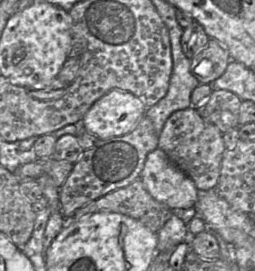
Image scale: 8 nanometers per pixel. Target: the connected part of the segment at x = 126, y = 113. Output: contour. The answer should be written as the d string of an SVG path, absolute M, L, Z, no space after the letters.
M112 89L91 106L81 125L101 140L118 137L132 132L146 109L132 93Z

